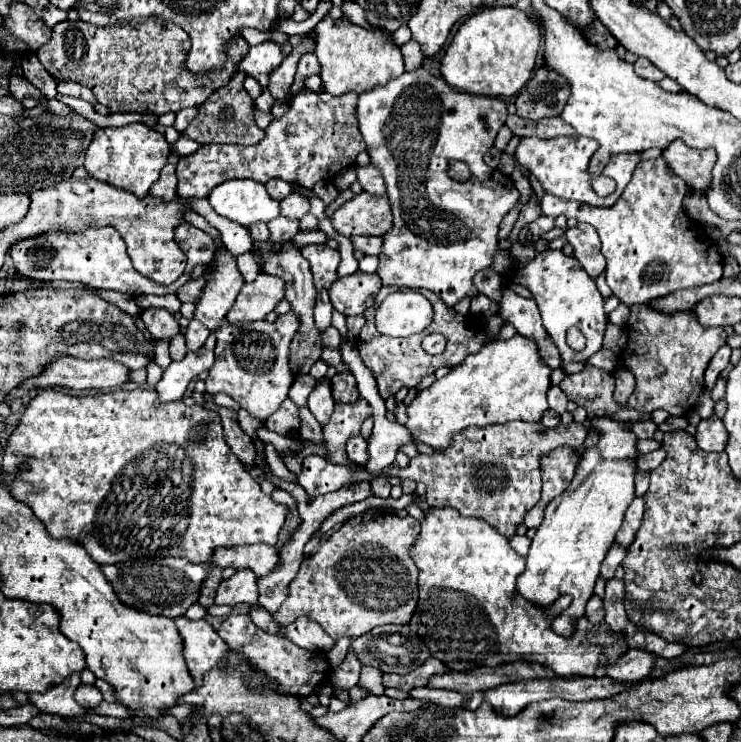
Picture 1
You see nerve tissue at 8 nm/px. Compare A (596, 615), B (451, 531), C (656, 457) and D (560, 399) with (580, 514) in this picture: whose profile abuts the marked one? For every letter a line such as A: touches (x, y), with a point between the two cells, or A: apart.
A: touches (586, 604)
B: touches (549, 607)
C: touches (635, 462)
D: apart

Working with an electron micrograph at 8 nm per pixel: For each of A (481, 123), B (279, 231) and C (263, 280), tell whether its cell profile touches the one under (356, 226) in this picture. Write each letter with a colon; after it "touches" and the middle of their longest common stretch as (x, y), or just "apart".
A: touches (392, 215)
B: apart
C: apart

